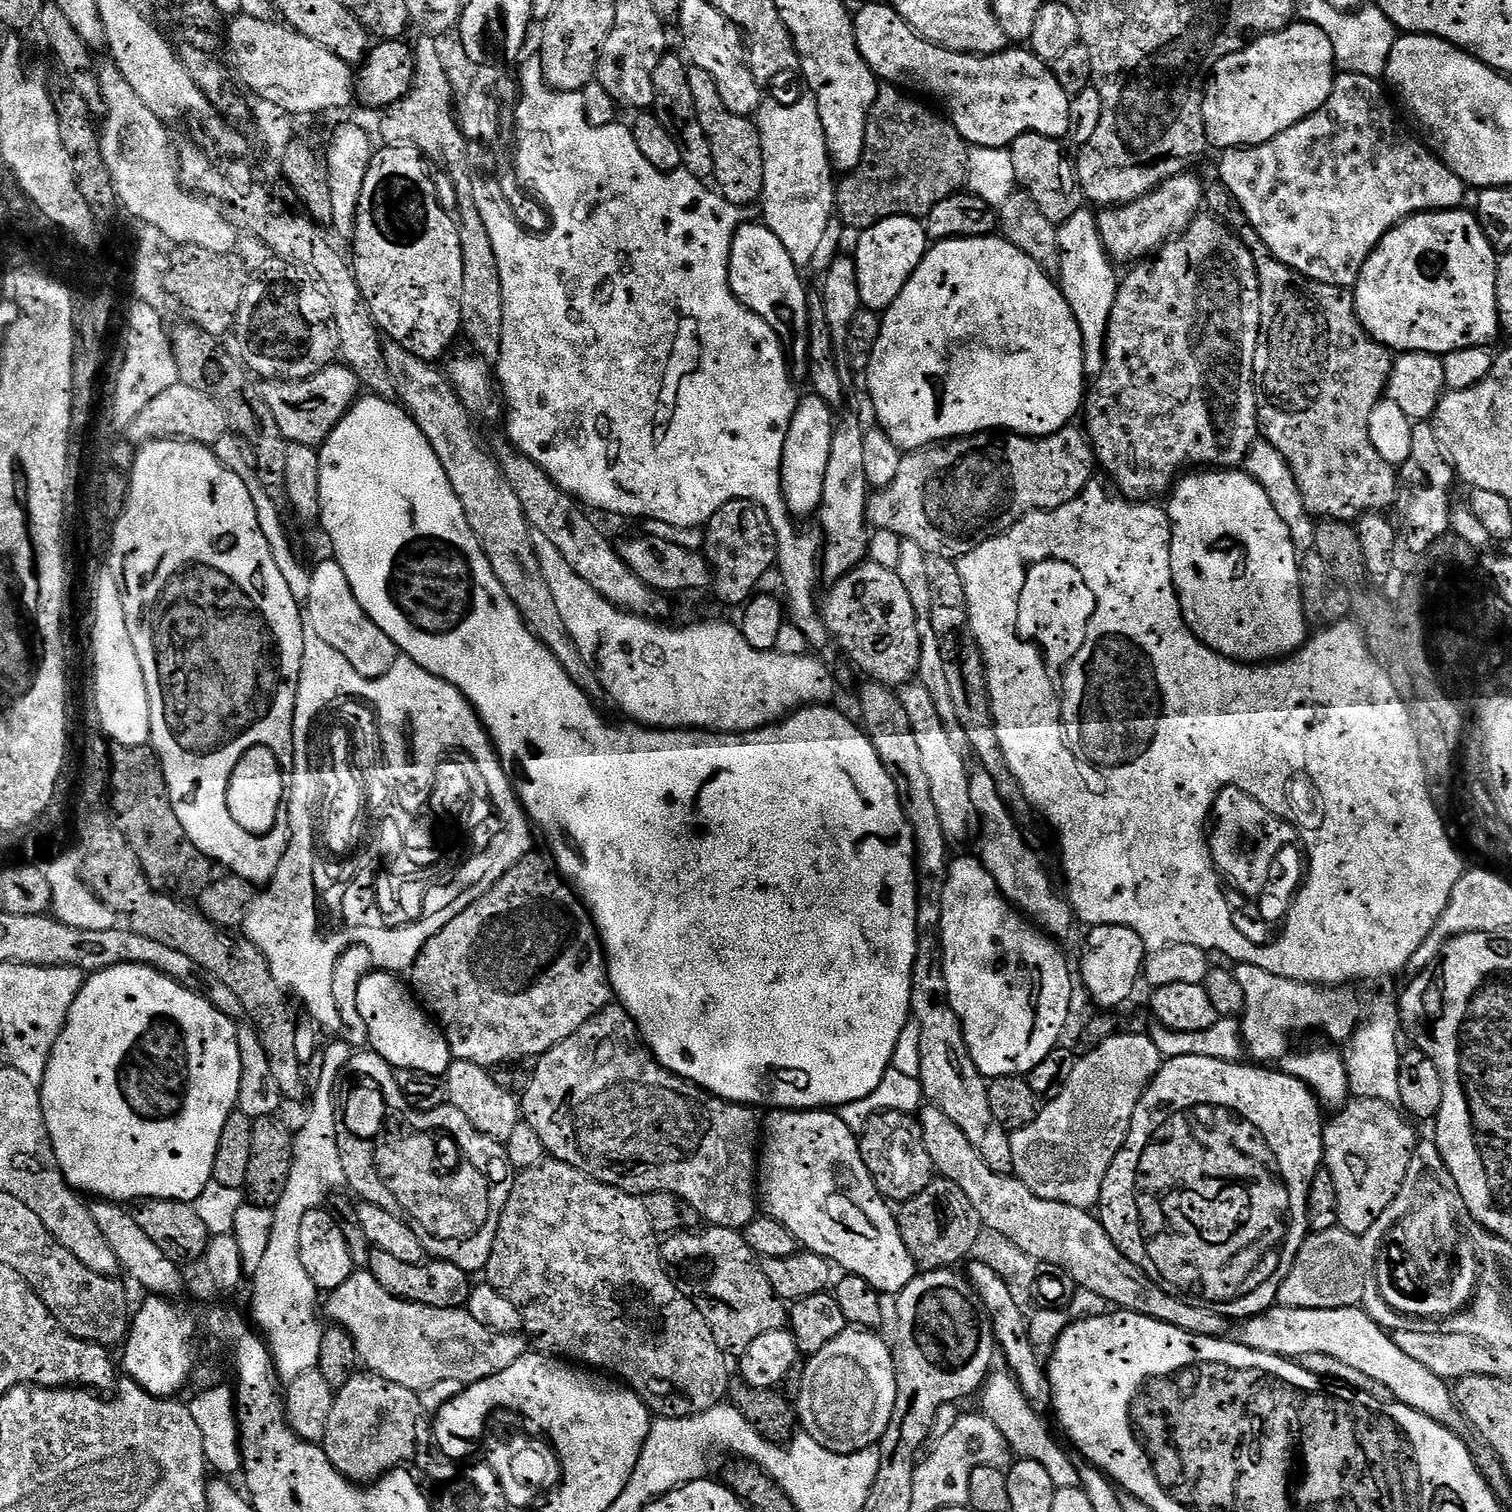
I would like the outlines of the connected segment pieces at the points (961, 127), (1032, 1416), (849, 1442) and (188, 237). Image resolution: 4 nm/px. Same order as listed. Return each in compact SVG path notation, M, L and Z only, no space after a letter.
M884 2L884 4L868 4L859 13L854 16L854 23L856 26L856 41L858 42L858 50L862 54L862 58L870 66L872 73L881 81L891 82L896 86L907 86L909 89L921 88L924 92L929 92L942 109L943 115L951 120L952 125L958 130L958 134L962 134L962 138L969 146L978 148L1008 148L1020 137L1027 132L1037 132L1043 136L1054 136L1057 138L1064 138L1068 136L1070 130L1070 97L1064 93L1062 86L1058 86L1058 78L1054 78L1051 67L1045 61L1041 60L1035 52L1025 50L1023 47L1012 46L1003 52L996 52L993 56L971 56L968 52L955 52L954 50L946 50L942 46L932 44L926 38L922 38L905 20L900 17L892 8L891 3Z
M1001 1370L1001 1372L993 1371L985 1381L980 1392L982 1398L981 1413L990 1418L994 1426L998 1427L1002 1436L992 1436L992 1444L1000 1444L1000 1452L994 1452L994 1464L1003 1465L1009 1459L1010 1452L1016 1452L1016 1456L1023 1460L1034 1460L1039 1465L1045 1467L1049 1471L1050 1480L1054 1482L1056 1488L1068 1489L1079 1488L1081 1484L1081 1476L1079 1465L1072 1462L1069 1456L1058 1446L1049 1430L1044 1426L1044 1418L1030 1406L1030 1402L1026 1401L1026 1396L1020 1388L1020 1384L1013 1379L1011 1373Z
M855 1326L845 1328L834 1342L822 1346L818 1354L807 1357L805 1377L802 1378L802 1390L798 1401L798 1424L818 1446L830 1450L839 1456L849 1456L867 1448L875 1448L890 1426L896 1401L896 1357L886 1341L872 1330Z
M115 63L100 64L98 75L100 78L100 89L104 99L104 115L98 131L100 135L100 146L102 158L105 159L106 167L113 179L113 186L116 190L116 197L119 200L119 207L126 210L132 216L137 216L137 221L149 224L162 230L176 246L182 244L197 244L206 250L215 252L231 252L237 246L236 235L238 229L235 224L228 221L224 215L221 205L205 198L200 194L193 194L180 182L180 174L176 167L176 152L172 140L168 137L169 125L158 119L154 110L150 110L134 94L130 82L122 78L122 74L116 68Z

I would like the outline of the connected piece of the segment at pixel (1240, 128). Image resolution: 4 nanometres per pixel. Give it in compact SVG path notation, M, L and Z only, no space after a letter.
M1303 22L1260 36L1241 52L1223 56L1204 90L1202 114L1209 145L1219 150L1253 148L1278 138L1327 102L1337 75L1330 38L1318 26Z

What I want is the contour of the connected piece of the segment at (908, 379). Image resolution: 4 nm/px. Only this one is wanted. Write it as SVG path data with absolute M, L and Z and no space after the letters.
M1000 234L941 240L929 247L918 270L914 270L910 282L902 286L902 294L898 294L888 311L883 313L878 342L872 351L866 375L868 396L872 399L873 410L876 411L875 423L890 438L890 442L894 442L894 446L898 446L905 453L917 452L930 444L956 440L959 436L975 436L977 432L1003 430L1017 436L1049 436L1069 427L1075 421L1072 420L1075 416L1077 419L1086 395L1082 334L1063 292L1060 291L1059 283L1049 273L1041 270L1034 258L1022 254L1018 246L1014 246Z

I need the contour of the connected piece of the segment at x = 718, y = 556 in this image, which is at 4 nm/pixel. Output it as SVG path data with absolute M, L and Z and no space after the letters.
M749 500L726 502L702 528L702 551L712 567L711 591L716 591L722 603L739 609L752 599L760 579L777 567L781 548L781 537L762 506Z

